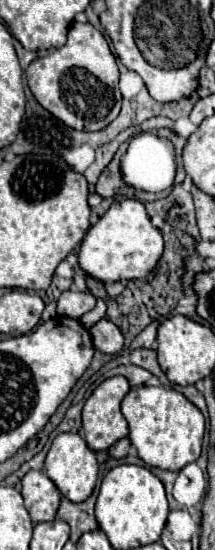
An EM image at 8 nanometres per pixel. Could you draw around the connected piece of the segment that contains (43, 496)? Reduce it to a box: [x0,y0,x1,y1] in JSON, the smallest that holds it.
[22,470,60,524]

